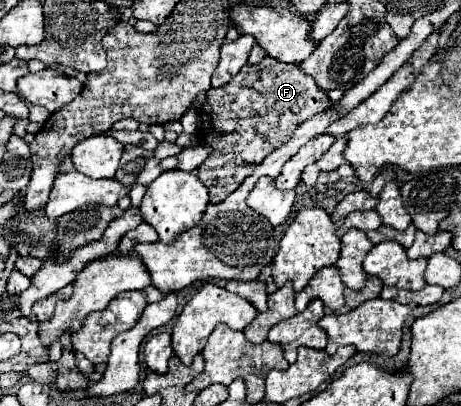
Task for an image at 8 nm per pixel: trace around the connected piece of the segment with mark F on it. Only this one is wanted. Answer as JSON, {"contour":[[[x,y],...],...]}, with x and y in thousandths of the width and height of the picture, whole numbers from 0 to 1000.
{"contour":[[[575,138],[562,158],[531,158],[531,172],[497,202],[497,212],[458,217],[449,227],[445,256],[432,271],[436,310],[432,310],[432,345],[440,360],[458,365],[458,379],[445,389],[445,399],[432,409],[432,443],[453,463],[453,488],[462,502],[484,498],[501,473],[510,473],[523,448],[549,429],[549,419],[605,360],[614,360],[640,325],[649,305],[657,305],[666,291],[683,286],[688,276],[701,276],[718,261],[718,246],[705,222],[696,222],[679,187],[649,172],[644,158],[618,158],[605,148],[592,148],[588,138]]]}

